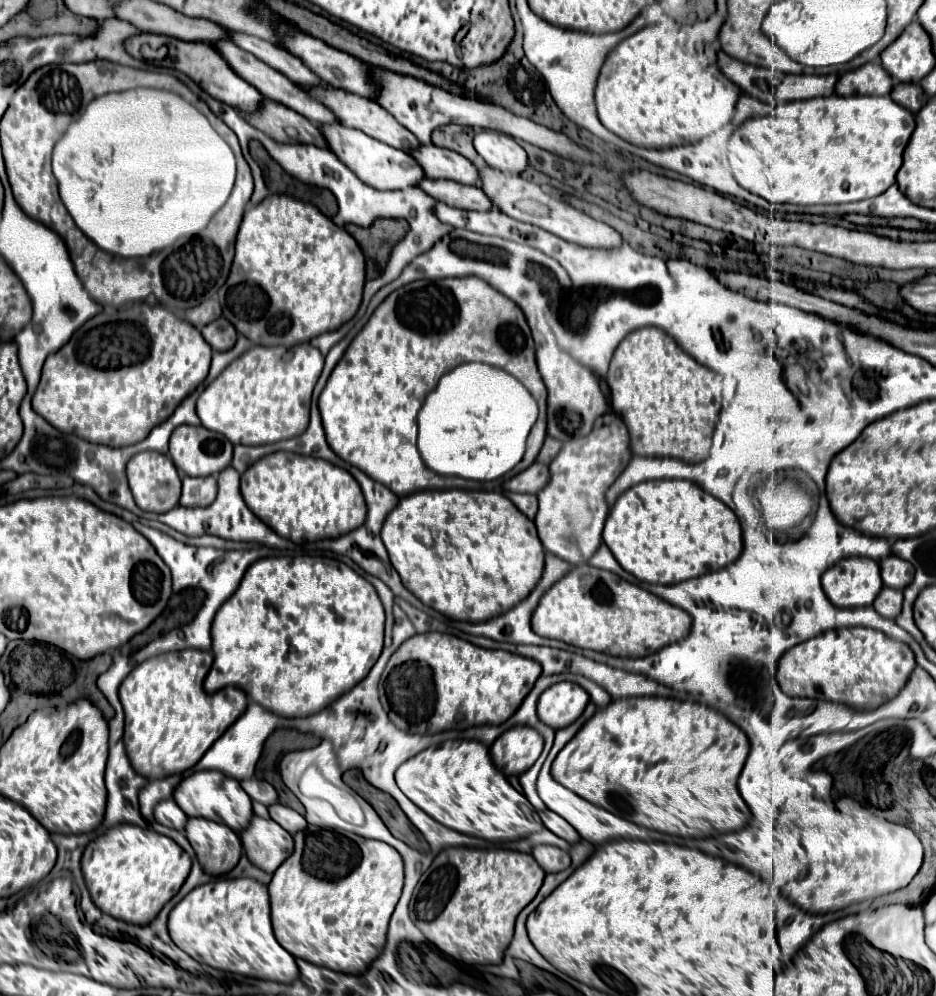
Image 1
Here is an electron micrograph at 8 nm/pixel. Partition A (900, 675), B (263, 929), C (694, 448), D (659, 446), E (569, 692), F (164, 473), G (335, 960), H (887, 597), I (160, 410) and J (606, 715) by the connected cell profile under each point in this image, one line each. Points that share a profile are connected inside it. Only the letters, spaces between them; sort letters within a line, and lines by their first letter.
A
B
C D
E
F
G
H
I
J

